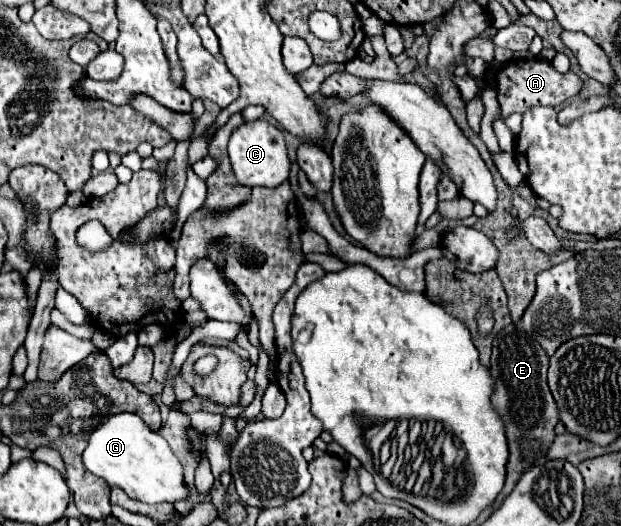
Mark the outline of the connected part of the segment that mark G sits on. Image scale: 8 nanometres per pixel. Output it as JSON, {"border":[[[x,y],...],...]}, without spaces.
{"border":[[[130,412],[110,416],[90,434],[84,450],[84,466],[92,474],[108,480],[110,486],[120,486],[128,498],[146,504],[176,504],[190,496],[184,482],[184,468],[172,454],[168,442],[158,432],[146,428],[146,424]]]}

